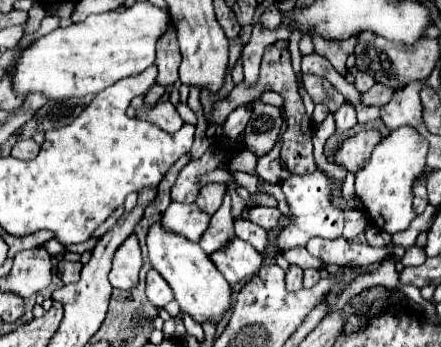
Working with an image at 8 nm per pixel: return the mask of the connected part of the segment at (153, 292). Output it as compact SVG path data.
M150 270L146 276L146 296L150 298L150 302L154 302L160 308L164 308L168 302L174 300L168 282L156 270Z

